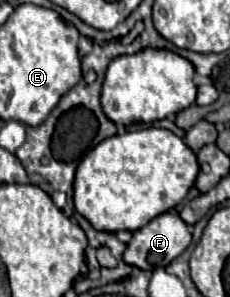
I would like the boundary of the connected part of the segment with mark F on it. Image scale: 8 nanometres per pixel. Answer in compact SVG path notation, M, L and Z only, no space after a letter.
M165 212L133 234L123 252L123 262L141 270L165 268L190 244L187 224L179 216Z

